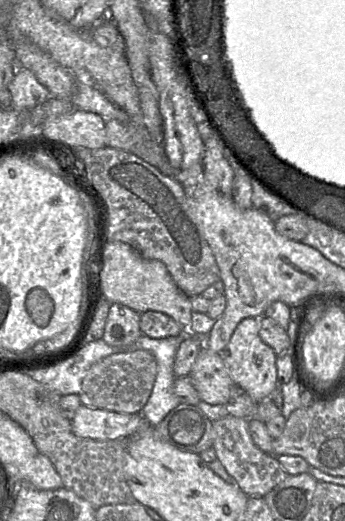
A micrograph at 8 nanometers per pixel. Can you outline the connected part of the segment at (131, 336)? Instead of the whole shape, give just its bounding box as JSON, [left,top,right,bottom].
[102,303,141,346]

